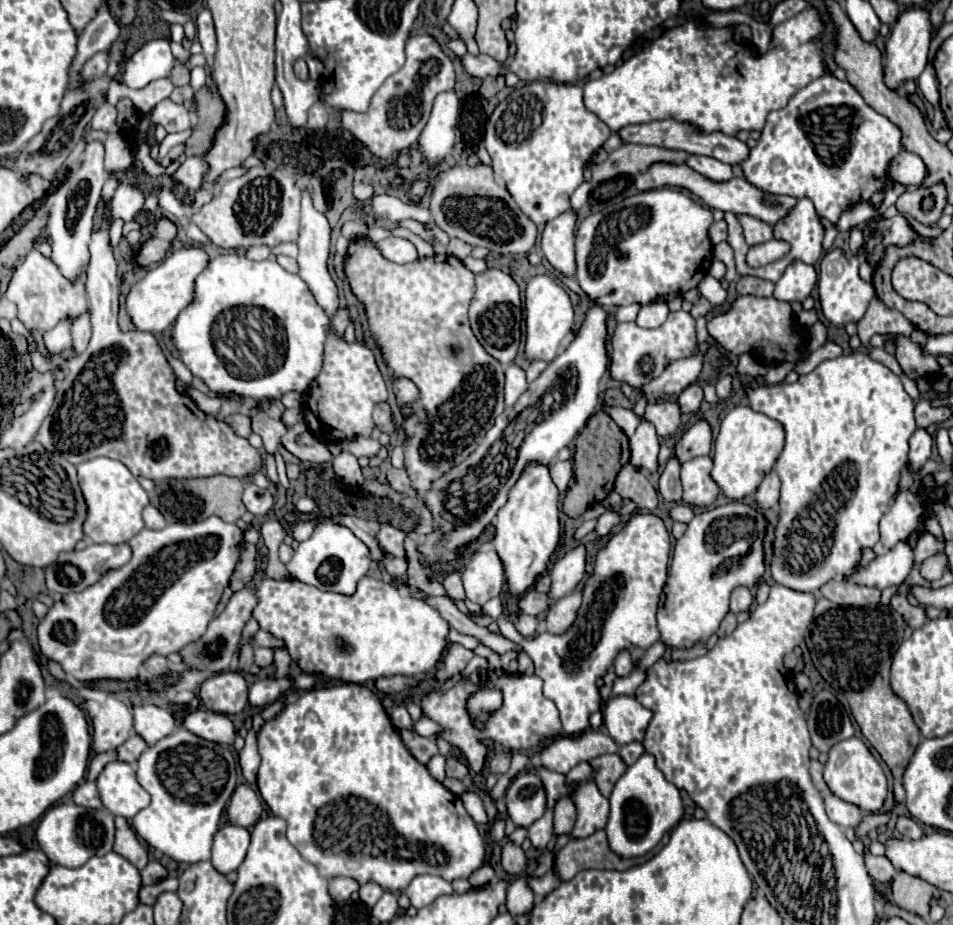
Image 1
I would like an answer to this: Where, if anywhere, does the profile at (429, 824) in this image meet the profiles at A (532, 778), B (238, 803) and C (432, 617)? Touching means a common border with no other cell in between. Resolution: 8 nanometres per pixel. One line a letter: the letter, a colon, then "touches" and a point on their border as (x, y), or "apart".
A: apart
B: touches (261, 798)
C: touches (351, 682)

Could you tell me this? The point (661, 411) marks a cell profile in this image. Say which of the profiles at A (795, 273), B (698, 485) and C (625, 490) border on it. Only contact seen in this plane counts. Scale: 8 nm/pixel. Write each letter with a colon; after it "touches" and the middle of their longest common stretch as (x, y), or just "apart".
A: apart
B: apart
C: apart

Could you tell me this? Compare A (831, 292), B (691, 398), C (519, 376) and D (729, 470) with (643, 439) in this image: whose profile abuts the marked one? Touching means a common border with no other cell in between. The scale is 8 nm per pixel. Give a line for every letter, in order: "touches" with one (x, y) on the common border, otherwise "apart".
A: apart
B: apart
C: apart
D: apart

